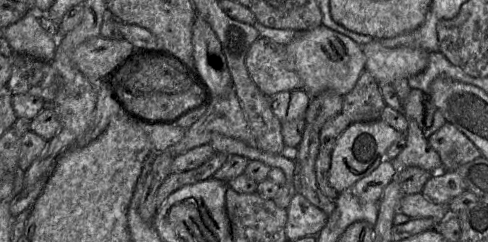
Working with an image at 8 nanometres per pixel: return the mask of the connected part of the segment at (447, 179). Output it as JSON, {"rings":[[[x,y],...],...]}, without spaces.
{"rings":[[[456,171],[433,173],[424,185],[422,194],[436,204],[447,205],[467,190],[465,181]]]}

